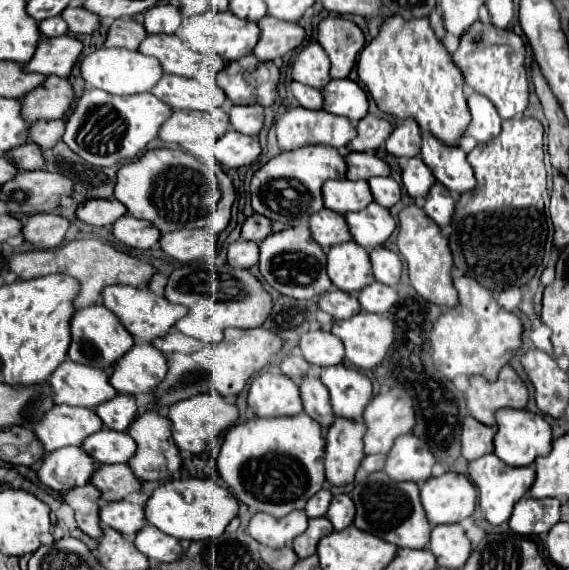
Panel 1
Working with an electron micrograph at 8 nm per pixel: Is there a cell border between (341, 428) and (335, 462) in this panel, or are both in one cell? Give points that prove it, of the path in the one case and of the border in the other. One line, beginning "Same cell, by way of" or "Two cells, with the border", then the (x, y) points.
Same cell, by way of (332, 440), (332, 463)

